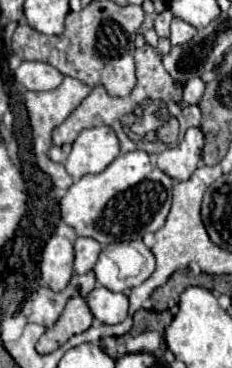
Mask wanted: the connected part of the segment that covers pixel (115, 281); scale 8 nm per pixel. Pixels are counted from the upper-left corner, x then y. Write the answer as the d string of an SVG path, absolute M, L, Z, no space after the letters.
M142 241L106 245L100 251L94 275L100 285L114 293L126 293L144 283L156 267L152 251Z

